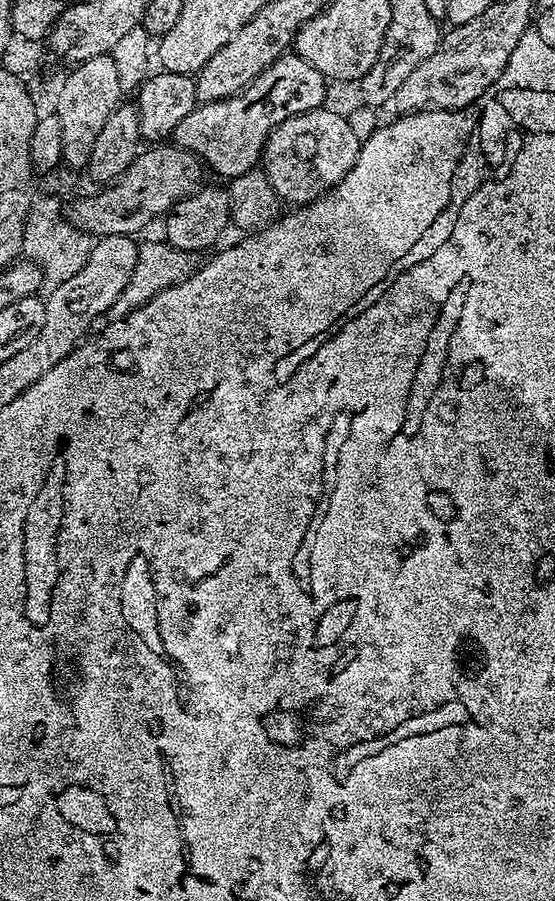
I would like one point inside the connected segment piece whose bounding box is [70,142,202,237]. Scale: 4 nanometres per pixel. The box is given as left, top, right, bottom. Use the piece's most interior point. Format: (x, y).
(161, 174)

